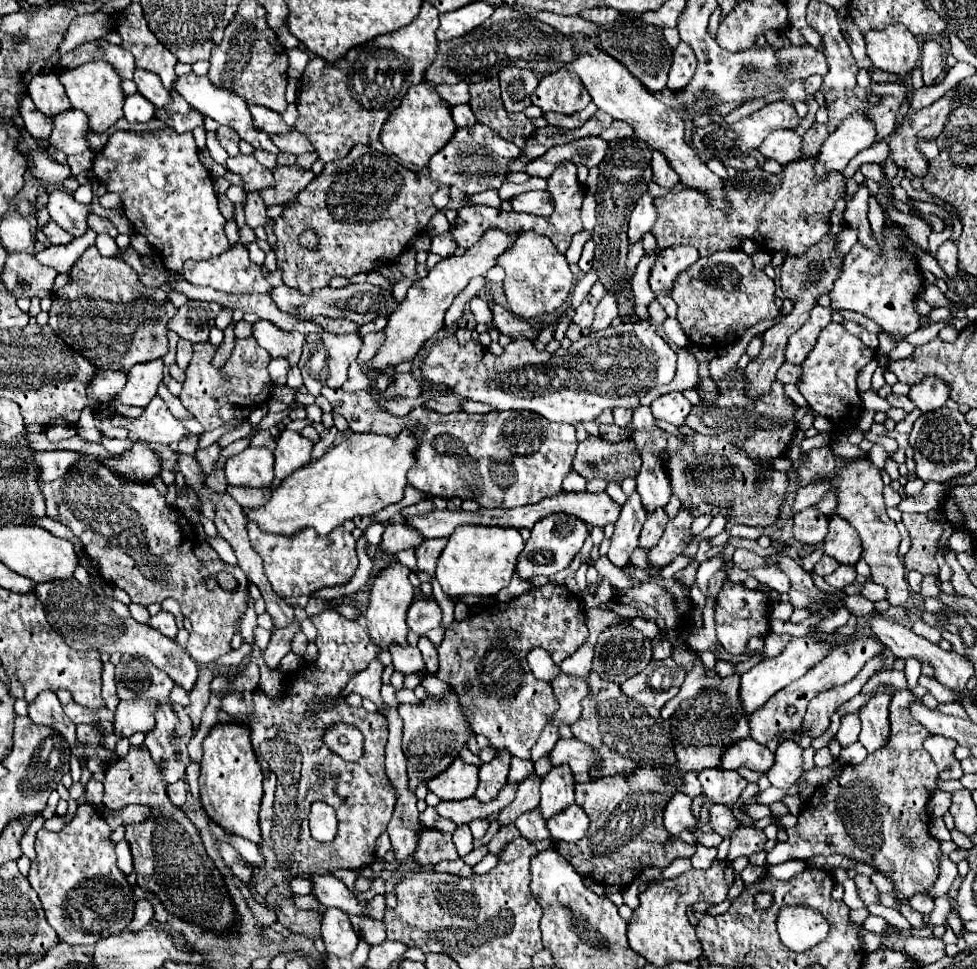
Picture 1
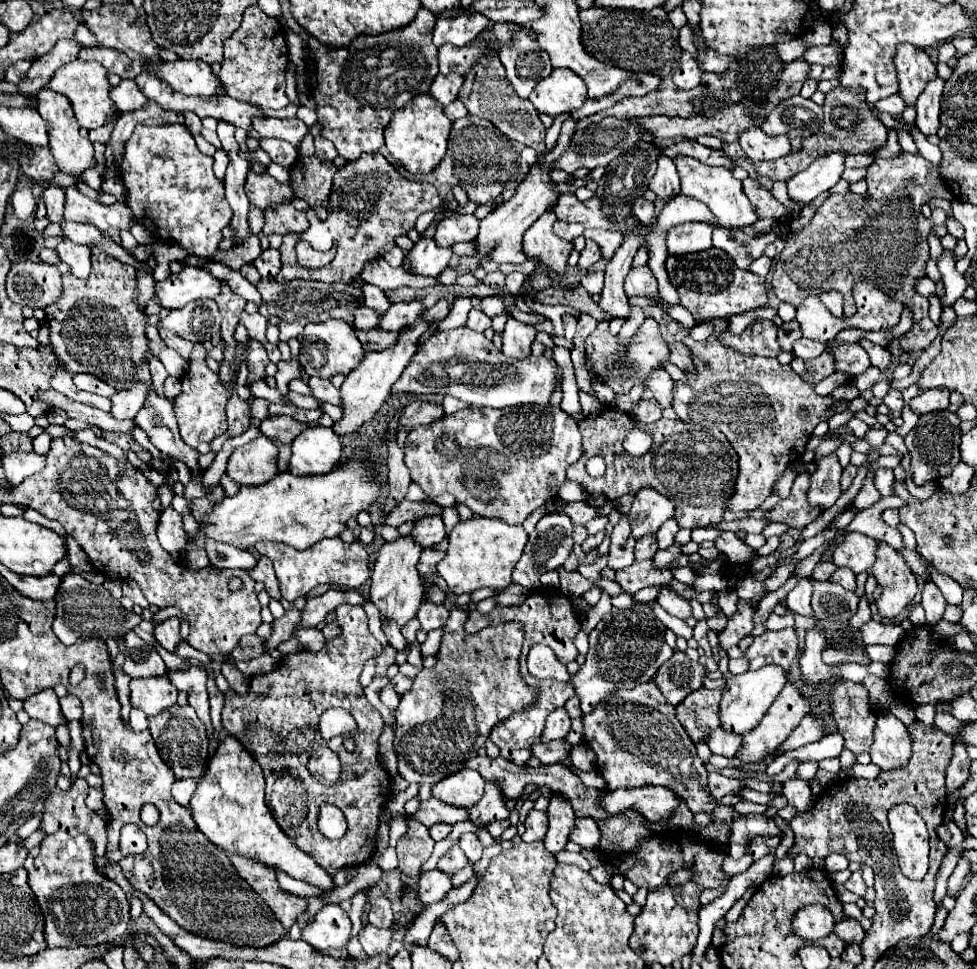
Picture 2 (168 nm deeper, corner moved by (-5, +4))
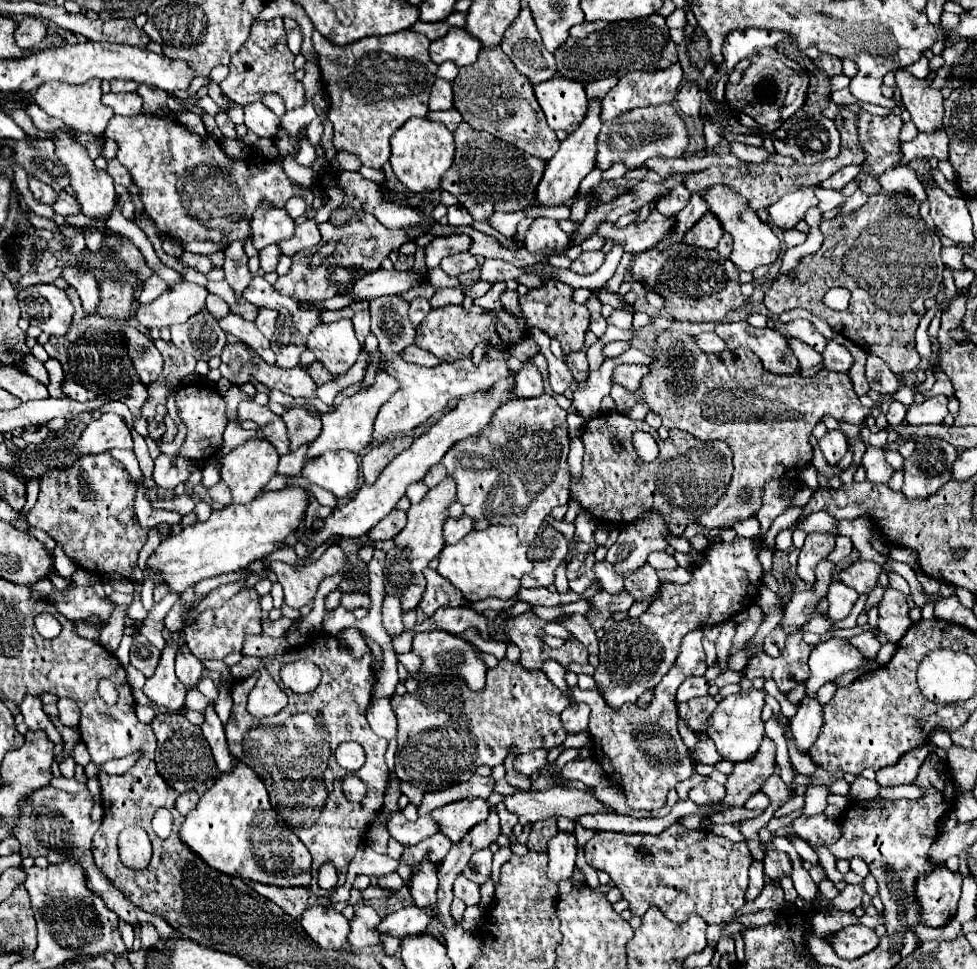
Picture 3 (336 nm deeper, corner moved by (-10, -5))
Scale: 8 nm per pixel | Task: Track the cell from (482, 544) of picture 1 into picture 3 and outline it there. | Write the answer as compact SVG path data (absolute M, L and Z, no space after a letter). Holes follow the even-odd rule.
M487 526L485 530L471 530L463 540L459 540L457 544L451 544L451 546L445 546L443 552L439 554L441 562L439 562L439 572L445 580L449 580L455 588L459 588L465 596L467 602L475 602L475 600L483 600L483 598L489 598L489 596L495 596L495 598L513 598L519 590L519 580L523 574L531 572L533 564L529 562L527 558L527 542L521 542L517 538L517 532L515 528L509 528L509 526Z

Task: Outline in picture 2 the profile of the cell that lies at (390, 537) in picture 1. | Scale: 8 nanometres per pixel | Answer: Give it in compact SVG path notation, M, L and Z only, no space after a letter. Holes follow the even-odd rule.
M434 515L434 517L426 517L426 519L418 521L412 535L414 535L414 539L418 539L418 543L422 547L432 547L432 545L440 543L446 537L442 517Z

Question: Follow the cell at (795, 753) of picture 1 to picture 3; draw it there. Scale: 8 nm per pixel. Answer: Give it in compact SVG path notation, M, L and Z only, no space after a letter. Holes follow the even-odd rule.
M815 814L815 816L797 816L793 820L793 832L803 838L811 848L819 848L819 846L831 846L835 840L839 840L839 824L837 820L831 820L823 814Z

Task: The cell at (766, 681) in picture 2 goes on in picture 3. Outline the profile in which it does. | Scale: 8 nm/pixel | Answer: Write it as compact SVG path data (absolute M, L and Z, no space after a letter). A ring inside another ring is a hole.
M751 688L751 690L741 690L739 694L731 694L731 696L725 696L715 712L709 716L709 726L707 726L707 736L715 742L719 754L727 760L733 760L733 762L741 762L741 760L749 760L765 732L763 732L763 718L761 718L761 712L763 712L763 706L765 706L765 690L757 690L757 688Z

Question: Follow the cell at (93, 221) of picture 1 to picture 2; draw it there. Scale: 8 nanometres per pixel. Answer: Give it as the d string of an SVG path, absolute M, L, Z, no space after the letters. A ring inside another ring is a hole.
M76 187L66 189L64 201L64 219L76 223L90 223L100 231L108 233L116 243L120 243L120 231L130 229L134 225L134 215L124 201L116 201L112 205L102 205L98 201L88 199Z

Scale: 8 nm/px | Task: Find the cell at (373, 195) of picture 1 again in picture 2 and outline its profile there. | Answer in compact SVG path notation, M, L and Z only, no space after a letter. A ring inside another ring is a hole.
M380 153L362 155L362 159L350 161L338 171L338 175L334 175L334 187L328 201L332 235L338 245L334 261L320 271L300 267L294 251L298 235L284 235L284 243L280 247L282 271L276 275L276 281L286 283L292 279L304 279L324 283L350 283L362 271L366 261L388 253L394 247L394 239L398 235L406 235L410 229L414 229L418 215L436 209L442 203L444 199L438 195L434 185L404 179Z

